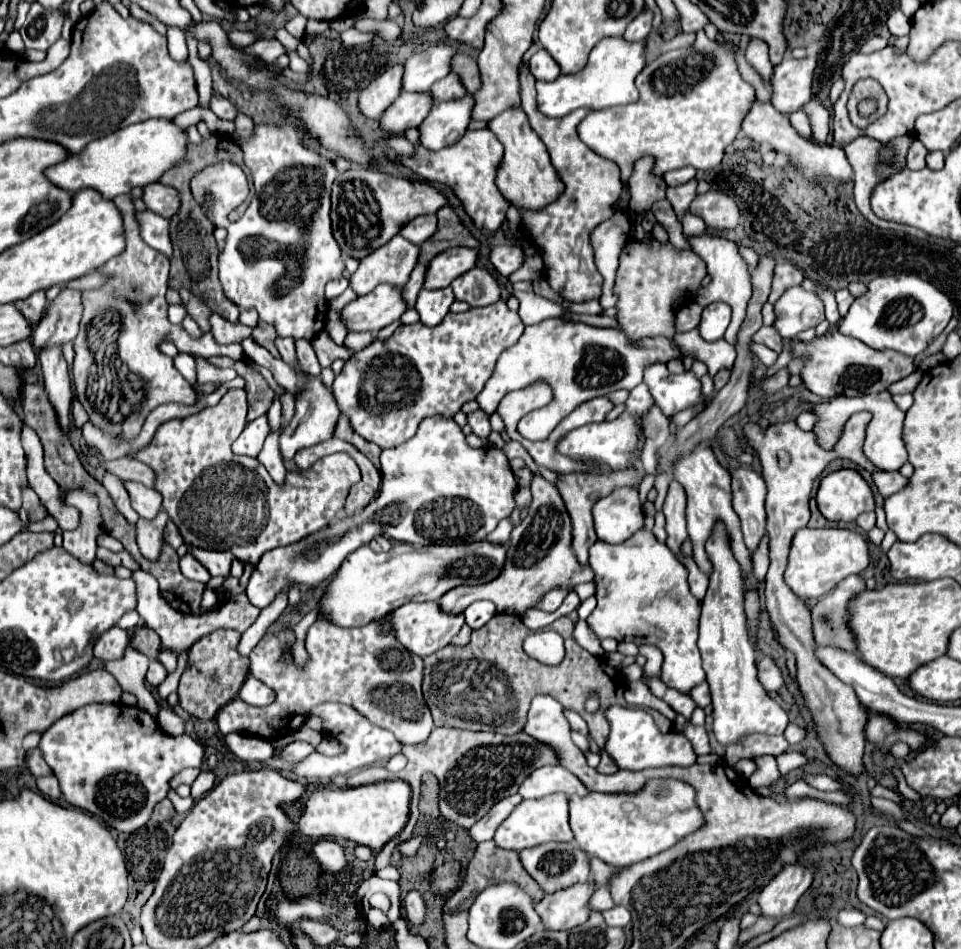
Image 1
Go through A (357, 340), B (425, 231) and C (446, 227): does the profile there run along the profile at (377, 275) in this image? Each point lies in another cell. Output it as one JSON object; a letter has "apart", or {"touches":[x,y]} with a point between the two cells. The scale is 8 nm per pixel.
{"A":"apart","B":{"touches":[408,240]},"C":{"touches":[418,254]}}

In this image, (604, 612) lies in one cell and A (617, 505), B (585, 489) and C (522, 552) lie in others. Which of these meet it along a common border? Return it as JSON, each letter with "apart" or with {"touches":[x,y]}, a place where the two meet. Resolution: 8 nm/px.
{"A":{"touches":[619,542]},"B":{"touches":[588,552]},"C":{"touches":[593,572]}}

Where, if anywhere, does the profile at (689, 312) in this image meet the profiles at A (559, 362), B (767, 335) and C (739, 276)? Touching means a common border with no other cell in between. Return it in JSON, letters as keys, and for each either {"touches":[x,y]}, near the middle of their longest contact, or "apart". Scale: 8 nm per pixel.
{"A":{"touches":[687,330]},"B":"apart","C":{"touches":[697,303]}}

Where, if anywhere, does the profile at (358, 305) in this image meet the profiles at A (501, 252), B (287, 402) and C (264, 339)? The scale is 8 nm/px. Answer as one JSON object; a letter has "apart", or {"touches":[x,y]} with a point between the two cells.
{"A":"apart","B":"apart","C":"apart"}

